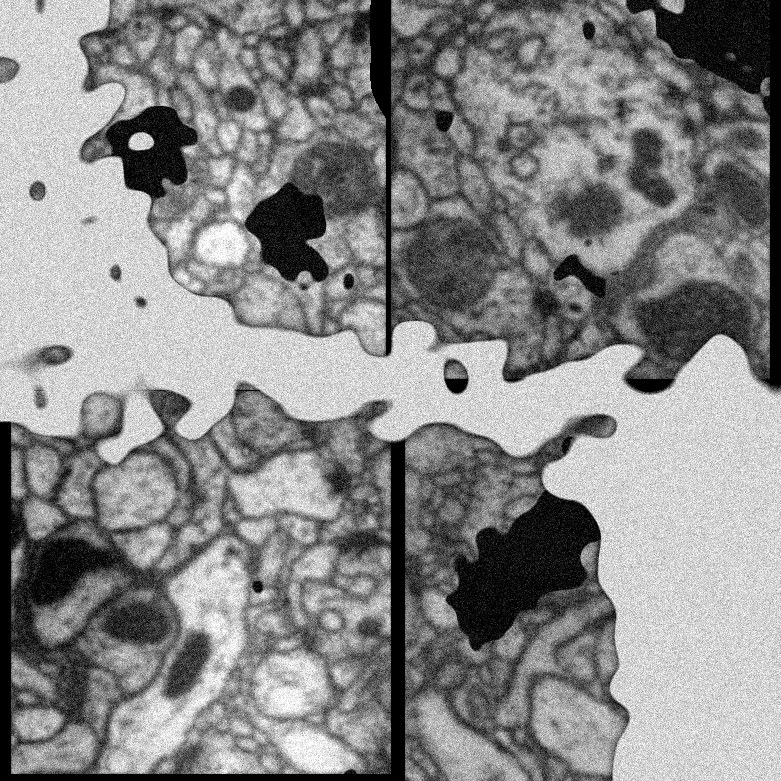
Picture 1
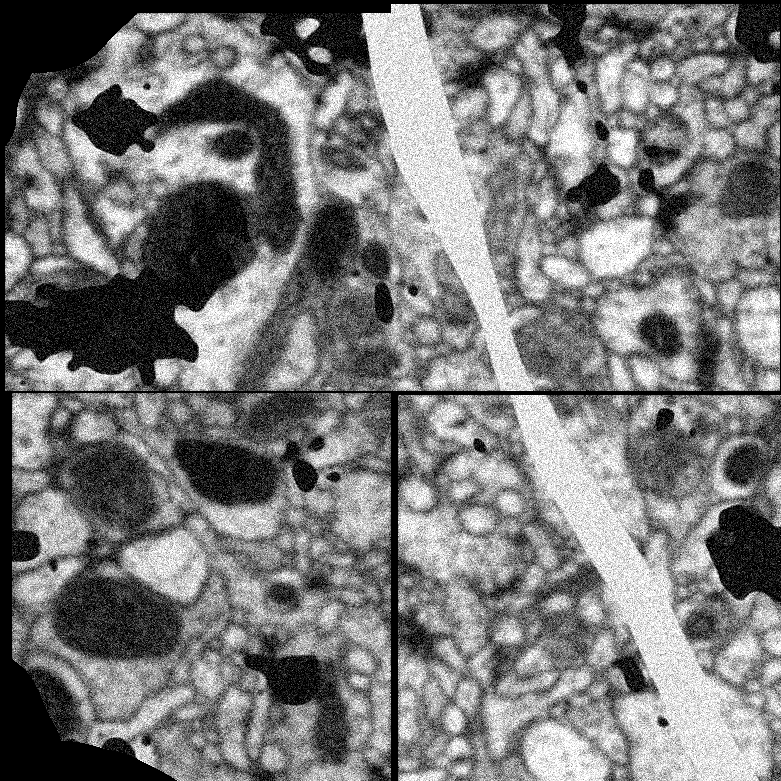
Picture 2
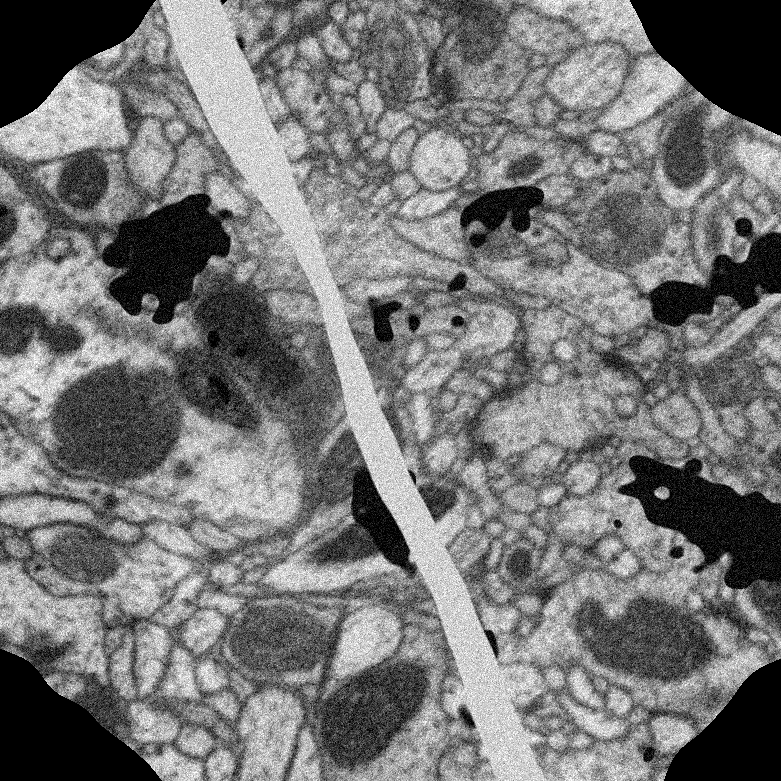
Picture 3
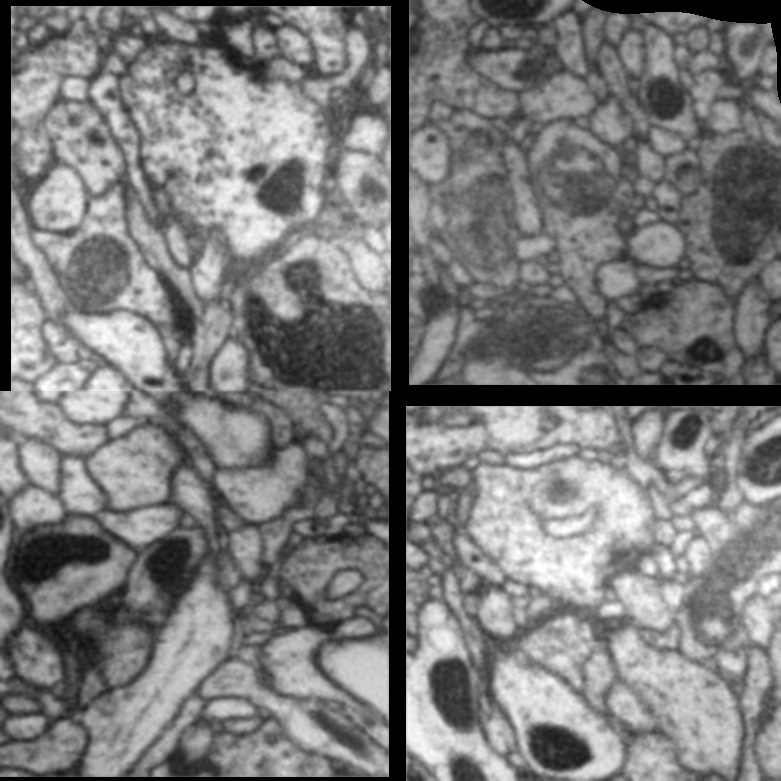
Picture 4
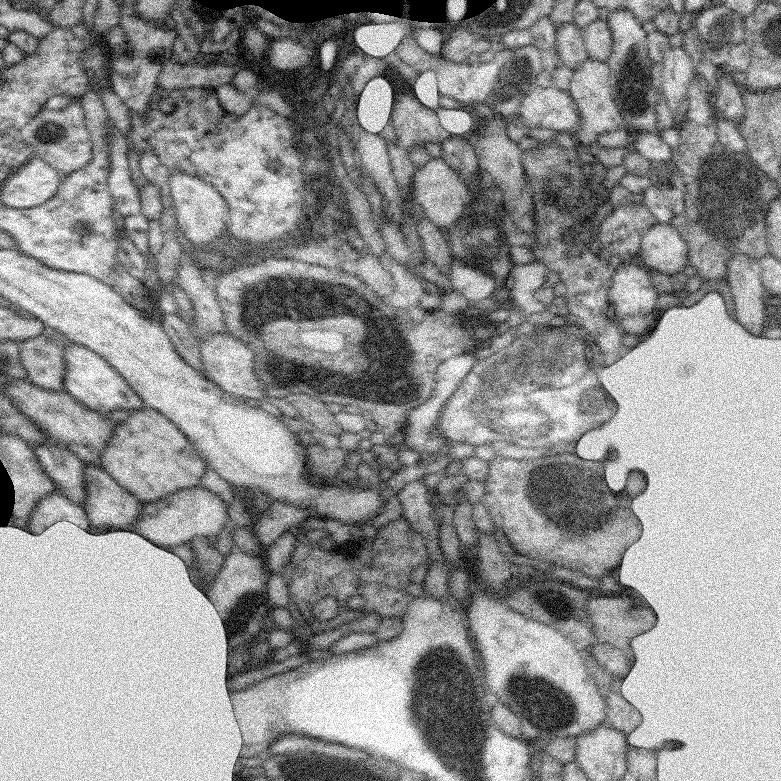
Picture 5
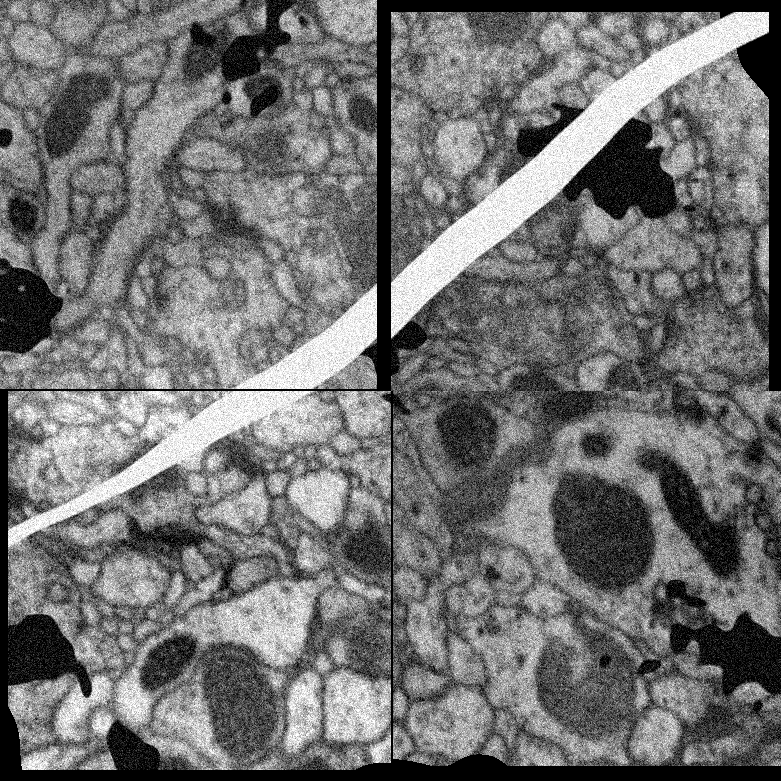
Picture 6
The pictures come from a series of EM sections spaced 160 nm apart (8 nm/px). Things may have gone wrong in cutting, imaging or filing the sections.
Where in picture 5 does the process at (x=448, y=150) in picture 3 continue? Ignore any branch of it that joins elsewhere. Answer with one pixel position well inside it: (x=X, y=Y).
(x=662, y=249)

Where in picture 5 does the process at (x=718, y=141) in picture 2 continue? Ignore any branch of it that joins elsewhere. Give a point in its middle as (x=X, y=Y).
(x=699, y=112)

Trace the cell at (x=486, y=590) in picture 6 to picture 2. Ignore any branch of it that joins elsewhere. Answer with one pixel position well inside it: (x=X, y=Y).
(x=149, y=399)

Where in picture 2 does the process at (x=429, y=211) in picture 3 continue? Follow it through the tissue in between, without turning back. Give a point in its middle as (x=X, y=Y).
(x=560, y=270)

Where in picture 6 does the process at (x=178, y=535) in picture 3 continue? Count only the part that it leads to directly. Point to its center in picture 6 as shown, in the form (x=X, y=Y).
(x=541, y=599)

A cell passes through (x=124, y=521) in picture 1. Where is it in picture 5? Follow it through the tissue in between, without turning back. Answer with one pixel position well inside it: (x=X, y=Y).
(x=155, y=455)

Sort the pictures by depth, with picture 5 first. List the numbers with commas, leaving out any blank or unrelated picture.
5, 4, 1, 6, 2, 3

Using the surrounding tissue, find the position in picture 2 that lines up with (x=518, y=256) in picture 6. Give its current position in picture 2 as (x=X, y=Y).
(x=545, y=221)

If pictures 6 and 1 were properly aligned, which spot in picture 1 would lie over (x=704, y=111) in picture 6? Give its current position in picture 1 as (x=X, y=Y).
(x=226, y=15)

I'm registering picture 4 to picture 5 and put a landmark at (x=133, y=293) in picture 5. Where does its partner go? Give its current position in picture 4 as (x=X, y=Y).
(x=165, y=313)

